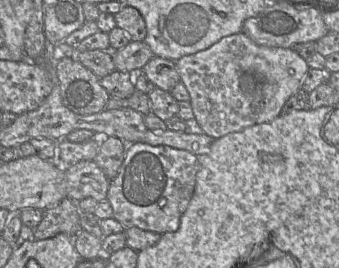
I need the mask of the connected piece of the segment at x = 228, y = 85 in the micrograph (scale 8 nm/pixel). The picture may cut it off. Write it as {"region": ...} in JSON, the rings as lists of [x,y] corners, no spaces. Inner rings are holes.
{"region":[[[243,32],[225,36],[205,50],[183,56],[175,61],[175,65],[180,82],[190,95],[194,119],[204,133],[214,139],[280,116],[286,101],[300,90],[302,79],[310,68],[291,48],[258,45]]]}

